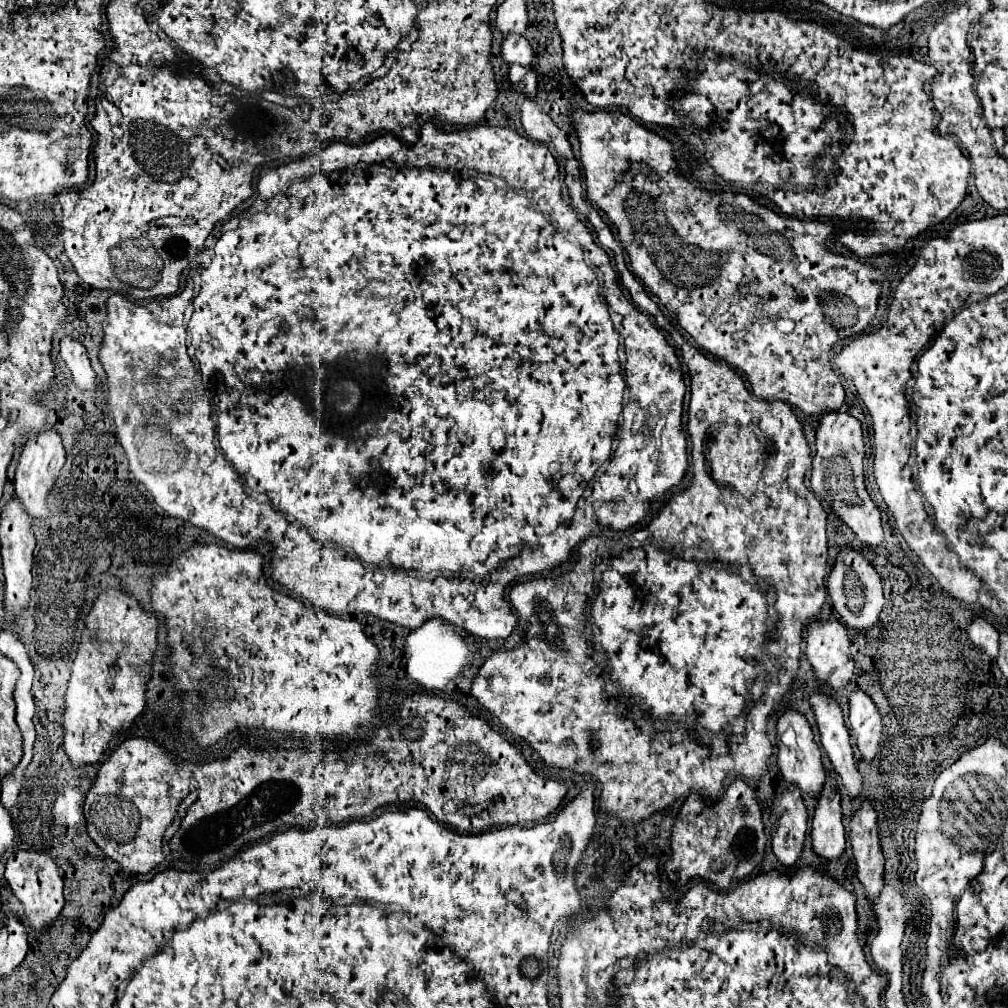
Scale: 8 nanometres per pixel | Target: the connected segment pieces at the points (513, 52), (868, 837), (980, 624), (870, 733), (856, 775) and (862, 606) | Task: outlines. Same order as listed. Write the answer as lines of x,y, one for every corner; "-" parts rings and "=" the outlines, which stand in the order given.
508,36
508,40
502,42
500,58
508,66
512,66
512,64
530,66
532,56
534,56
534,52
532,52
532,48
524,36
=
864,802
862,808
854,814
850,836
852,836
852,850
854,850
856,866
858,866
856,876
866,890
866,898
870,906
874,908
876,898
880,896
884,888
884,880
882,880
884,856
880,852
876,812
868,802
=
978,618
978,620
974,620
972,624
968,624
966,632
968,632
968,638
970,638
980,650
984,650
990,658
996,658
996,656
998,656
998,632
994,630
992,624
988,624
986,620
=
850,692
848,726
856,732
856,746
864,760
872,760
882,742
882,720
874,702
862,692
=
812,694
810,704
816,714
816,724
820,730
822,746
834,766
834,772
840,776
846,792
850,798
856,798
856,794
862,794
862,774
858,770
854,750
850,744
848,728
844,726
840,706
834,698
824,694
=
844,546
836,558
836,564
828,576
828,594
834,602
834,610
840,614
840,620
852,630
862,632
866,628
872,628
872,624
880,620
880,612
884,606
882,580
872,568
872,564
850,546

